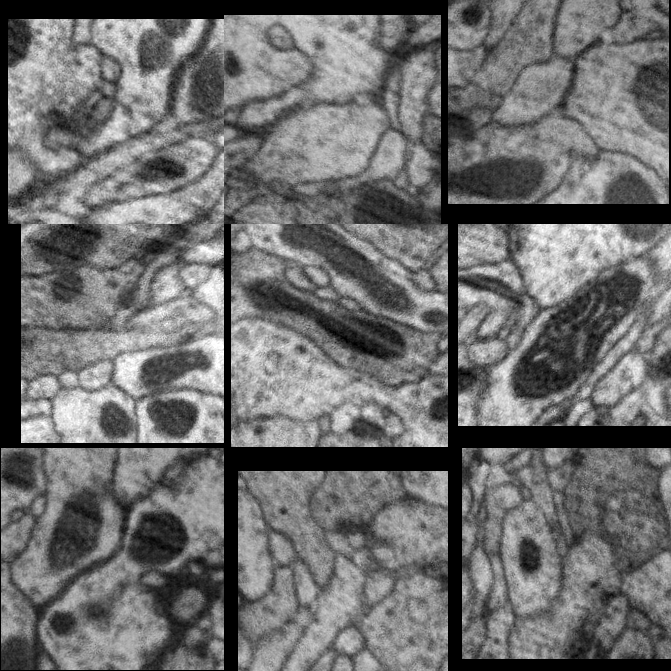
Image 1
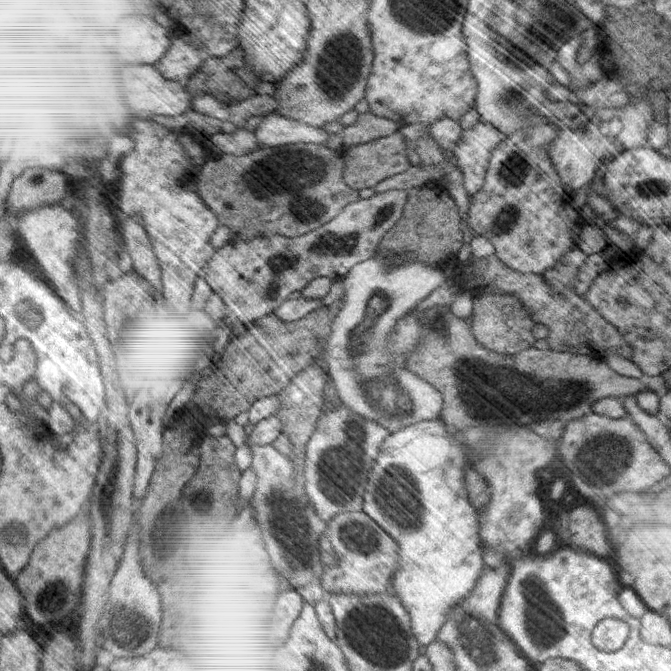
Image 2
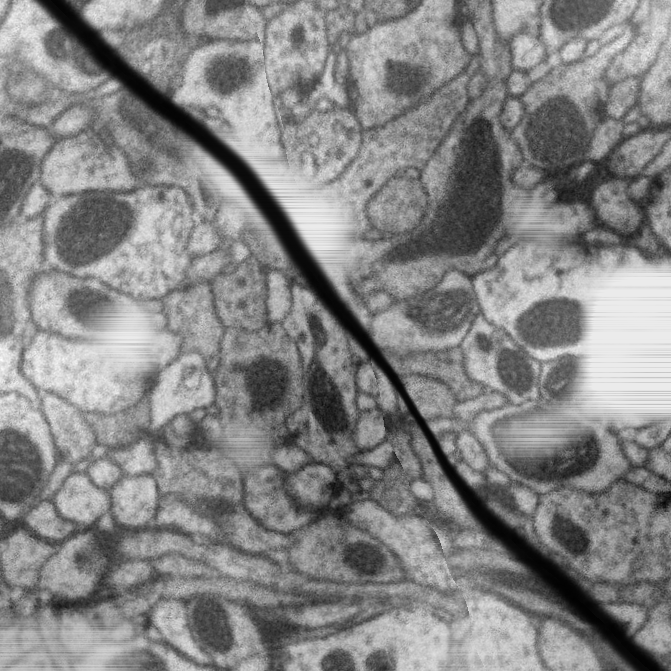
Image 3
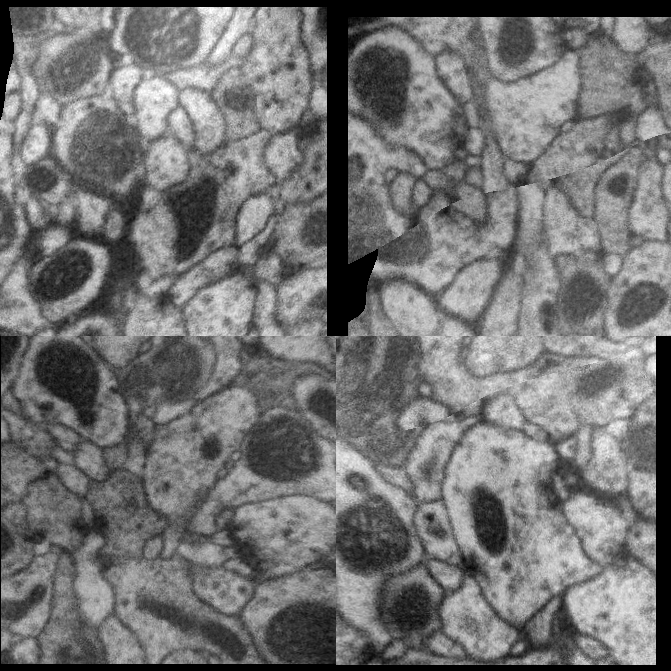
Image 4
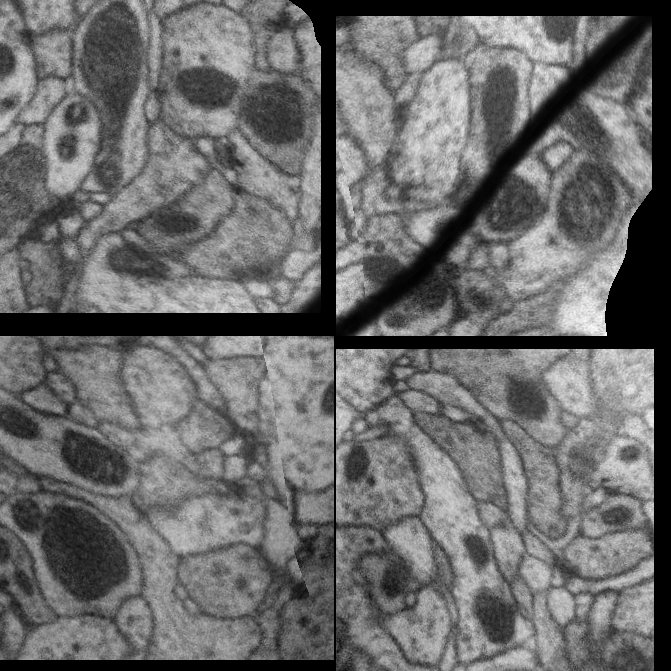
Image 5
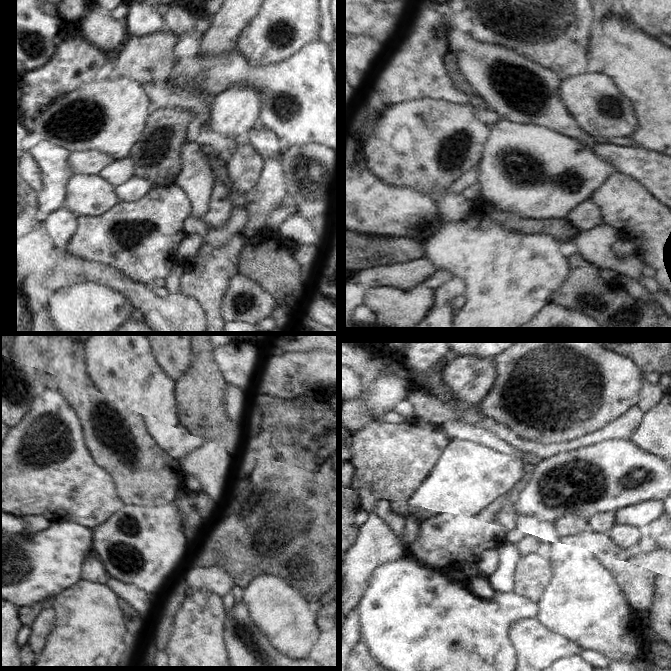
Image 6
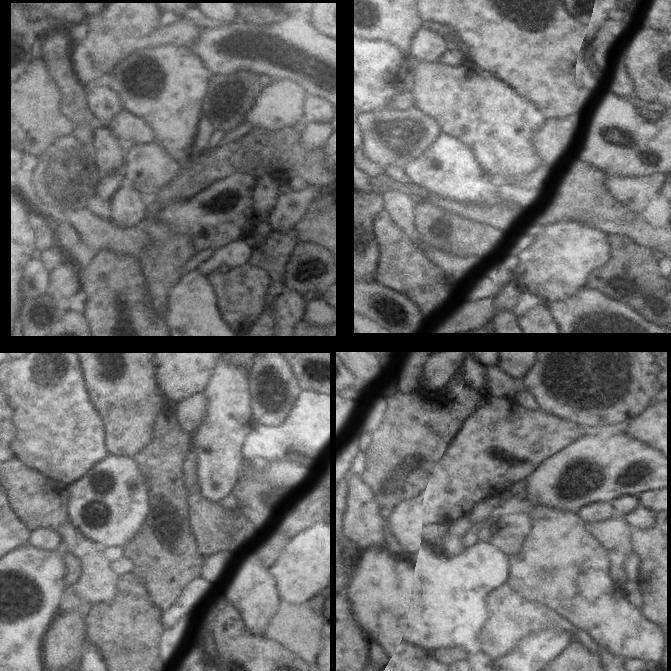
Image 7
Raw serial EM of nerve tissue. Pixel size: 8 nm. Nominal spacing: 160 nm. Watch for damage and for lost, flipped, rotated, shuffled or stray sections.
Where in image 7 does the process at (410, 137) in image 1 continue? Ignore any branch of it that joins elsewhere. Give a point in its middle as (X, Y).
(127, 208)

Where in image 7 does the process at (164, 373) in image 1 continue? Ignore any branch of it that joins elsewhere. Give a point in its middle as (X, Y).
(363, 525)

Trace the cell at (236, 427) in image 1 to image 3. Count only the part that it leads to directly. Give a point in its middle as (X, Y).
(473, 204)

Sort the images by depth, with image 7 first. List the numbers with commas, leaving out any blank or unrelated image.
7, 6, 5, 4, 3, 2, 1

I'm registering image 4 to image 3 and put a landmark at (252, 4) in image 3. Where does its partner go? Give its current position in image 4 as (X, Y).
(327, 469)

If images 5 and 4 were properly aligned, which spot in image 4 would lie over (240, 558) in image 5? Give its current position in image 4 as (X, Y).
(489, 386)

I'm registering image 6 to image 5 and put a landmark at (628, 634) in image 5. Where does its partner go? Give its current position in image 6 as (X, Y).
(164, 187)

